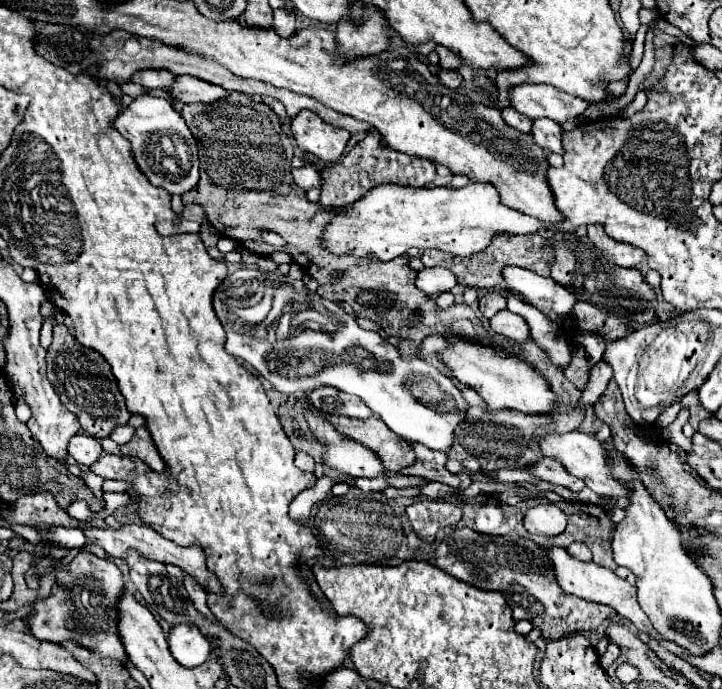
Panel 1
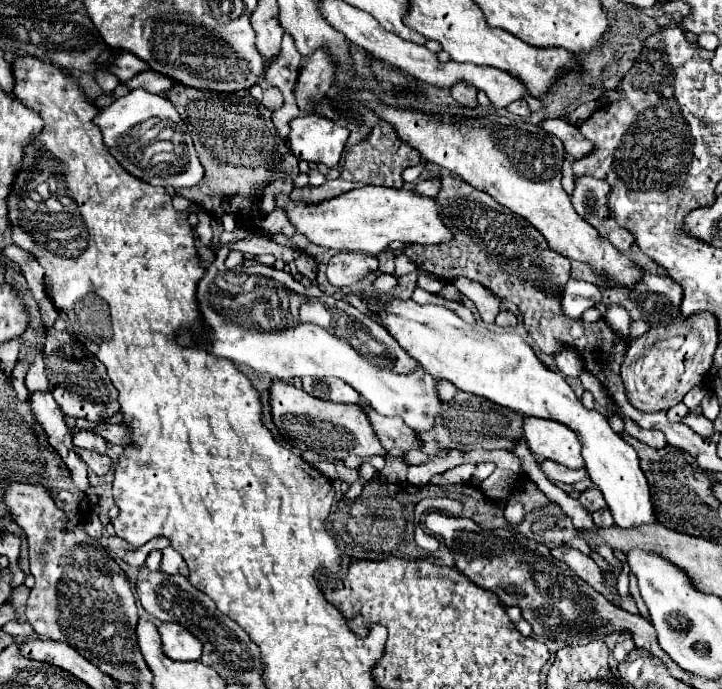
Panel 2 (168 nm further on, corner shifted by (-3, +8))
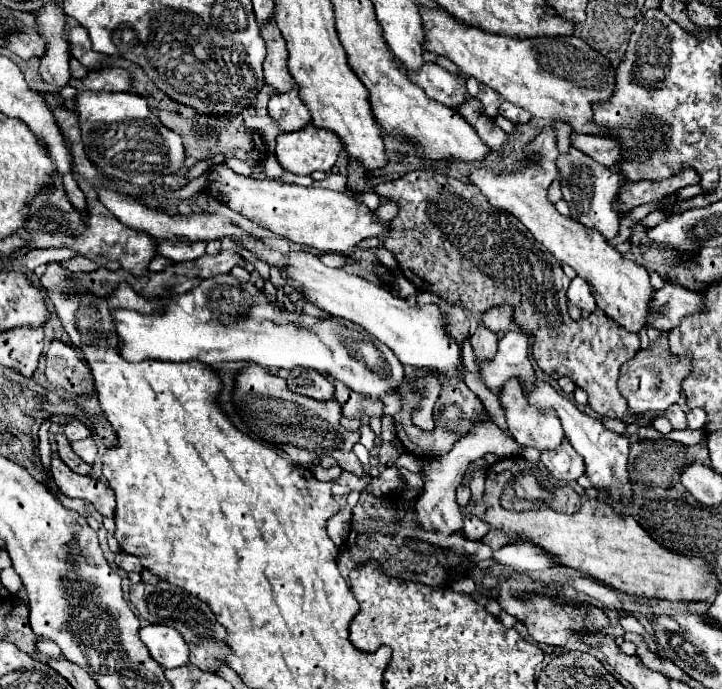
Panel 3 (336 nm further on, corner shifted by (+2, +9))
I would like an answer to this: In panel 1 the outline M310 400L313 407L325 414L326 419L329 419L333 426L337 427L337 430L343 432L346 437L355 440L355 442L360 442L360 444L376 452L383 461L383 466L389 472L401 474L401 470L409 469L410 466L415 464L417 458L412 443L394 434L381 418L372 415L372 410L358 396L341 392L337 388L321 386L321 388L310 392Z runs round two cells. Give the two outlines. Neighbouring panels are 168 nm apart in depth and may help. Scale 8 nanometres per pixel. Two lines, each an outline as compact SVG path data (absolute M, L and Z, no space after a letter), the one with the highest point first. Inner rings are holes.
M321 386L310 392L310 400L313 407L325 415L347 416L362 420L372 415L372 410L361 401L361 398L329 386Z
M335 415L325 417L346 437L376 452L385 469L391 473L401 474L401 470L409 469L417 460L412 443L394 434L376 415L371 415L366 420Z

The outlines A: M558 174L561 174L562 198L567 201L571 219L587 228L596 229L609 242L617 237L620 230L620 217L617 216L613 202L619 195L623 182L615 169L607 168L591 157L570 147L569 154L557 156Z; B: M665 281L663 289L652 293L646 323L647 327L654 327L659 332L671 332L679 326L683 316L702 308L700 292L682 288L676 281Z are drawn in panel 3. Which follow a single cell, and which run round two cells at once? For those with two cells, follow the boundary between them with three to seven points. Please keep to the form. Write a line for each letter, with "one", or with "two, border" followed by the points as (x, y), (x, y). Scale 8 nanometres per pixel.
A: one
B: one

